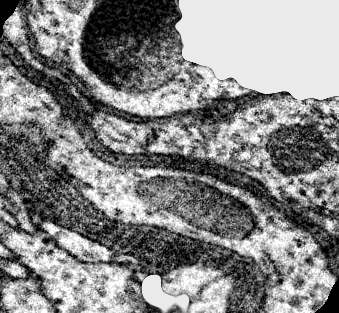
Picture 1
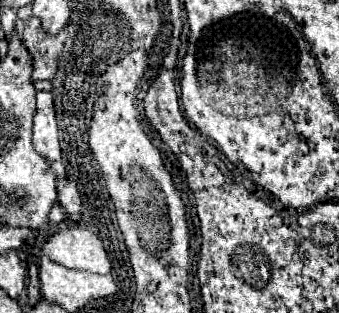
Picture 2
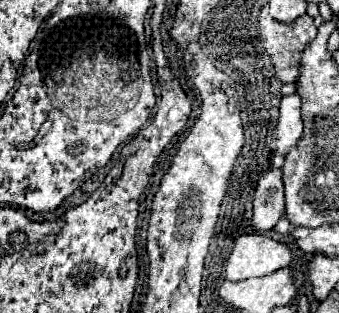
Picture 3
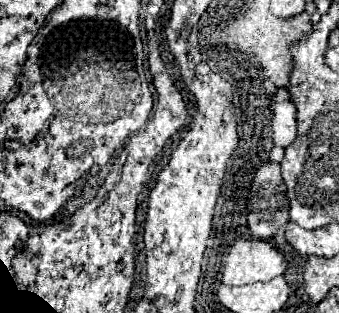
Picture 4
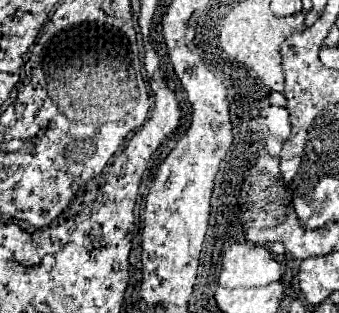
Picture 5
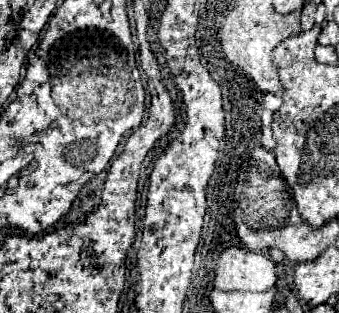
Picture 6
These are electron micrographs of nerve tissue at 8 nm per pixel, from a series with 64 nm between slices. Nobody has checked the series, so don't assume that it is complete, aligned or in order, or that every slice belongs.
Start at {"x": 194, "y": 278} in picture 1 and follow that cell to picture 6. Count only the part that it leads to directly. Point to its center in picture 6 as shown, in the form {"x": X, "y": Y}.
{"x": 238, "y": 270}

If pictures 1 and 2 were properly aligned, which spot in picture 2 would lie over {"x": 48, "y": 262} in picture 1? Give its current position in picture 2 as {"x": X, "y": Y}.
{"x": 13, "y": 119}

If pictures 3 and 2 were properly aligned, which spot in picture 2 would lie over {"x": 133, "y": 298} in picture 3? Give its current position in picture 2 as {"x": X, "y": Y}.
{"x": 205, "y": 298}

